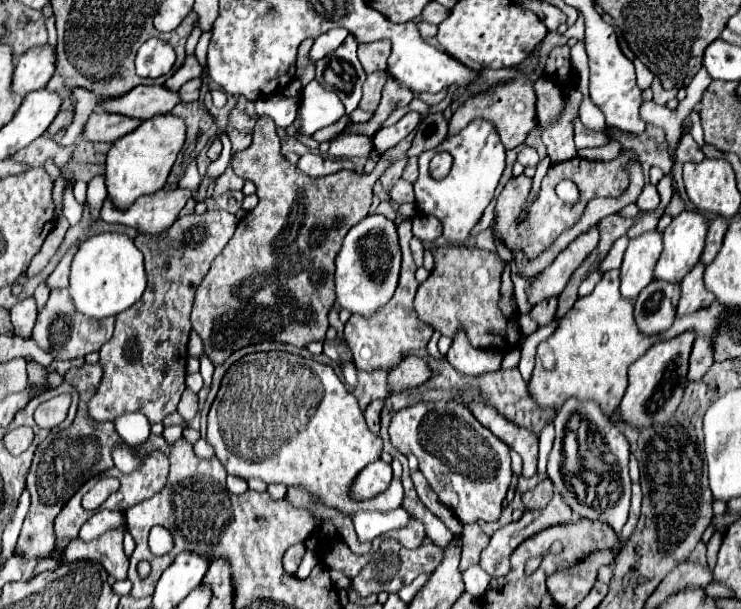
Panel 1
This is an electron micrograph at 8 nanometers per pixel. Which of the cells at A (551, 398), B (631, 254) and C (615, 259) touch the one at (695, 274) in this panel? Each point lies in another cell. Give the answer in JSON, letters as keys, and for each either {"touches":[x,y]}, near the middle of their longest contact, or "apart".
{"A":{"touches":[696,311]},"B":"apart","C":"apart"}

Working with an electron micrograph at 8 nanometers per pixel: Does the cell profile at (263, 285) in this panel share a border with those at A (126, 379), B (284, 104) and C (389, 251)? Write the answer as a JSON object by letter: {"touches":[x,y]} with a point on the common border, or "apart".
{"A":{"touches":[207,273]},"B":{"touches":[269,117]},"C":{"touches":[337,254]}}

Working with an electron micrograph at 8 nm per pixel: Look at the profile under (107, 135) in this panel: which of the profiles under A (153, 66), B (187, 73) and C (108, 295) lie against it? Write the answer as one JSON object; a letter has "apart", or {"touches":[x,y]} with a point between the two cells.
{"A":"apart","B":"apart","C":"apart"}

